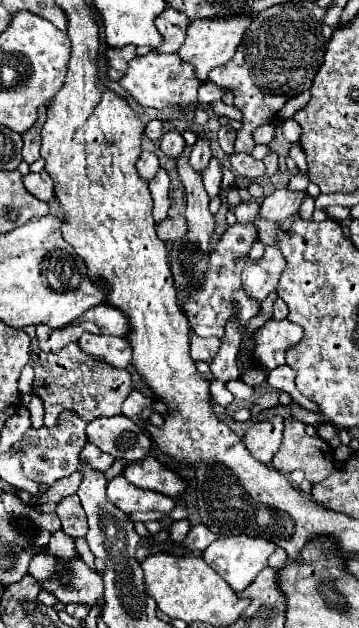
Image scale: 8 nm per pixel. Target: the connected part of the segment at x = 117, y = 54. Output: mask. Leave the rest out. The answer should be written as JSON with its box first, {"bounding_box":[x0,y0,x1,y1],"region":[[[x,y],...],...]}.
{"bounding_box":[106,45,136,81],"region":[[[126,45],[120,49],[108,49],[106,51],[106,67],[108,67],[106,75],[110,81],[118,81],[126,73],[128,61],[136,55],[134,51],[136,51],[134,45]]]}

